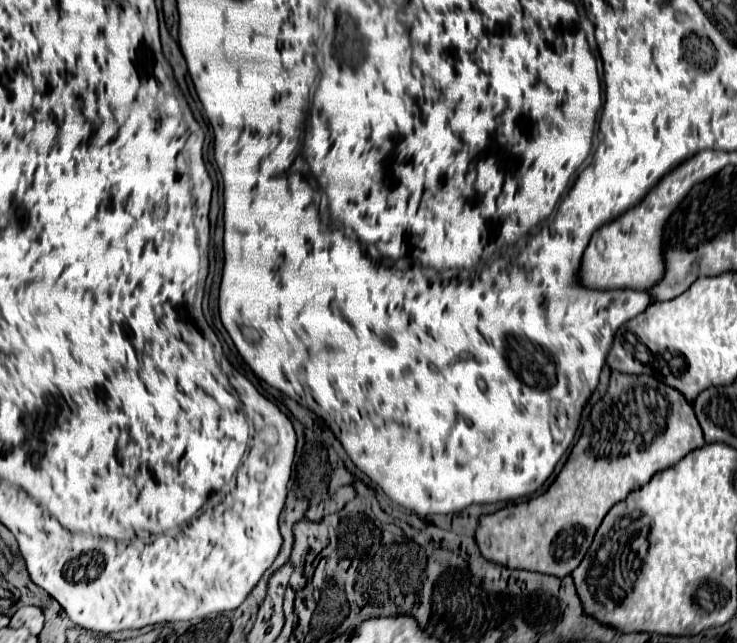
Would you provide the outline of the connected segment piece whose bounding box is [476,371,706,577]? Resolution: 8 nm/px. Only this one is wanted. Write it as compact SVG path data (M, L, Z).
M612 371L610 387L590 411L586 425L588 429L582 429L582 435L572 447L564 469L544 495L530 499L526 505L516 505L512 515L500 515L498 511L480 519L476 541L486 559L510 569L540 571L556 577L570 575L578 563L582 563L604 515L612 509L612 505L626 499L630 491L646 485L656 471L674 465L678 459L682 459L682 455L706 443L692 401L688 401L682 391L666 385L654 375L628 375Z

